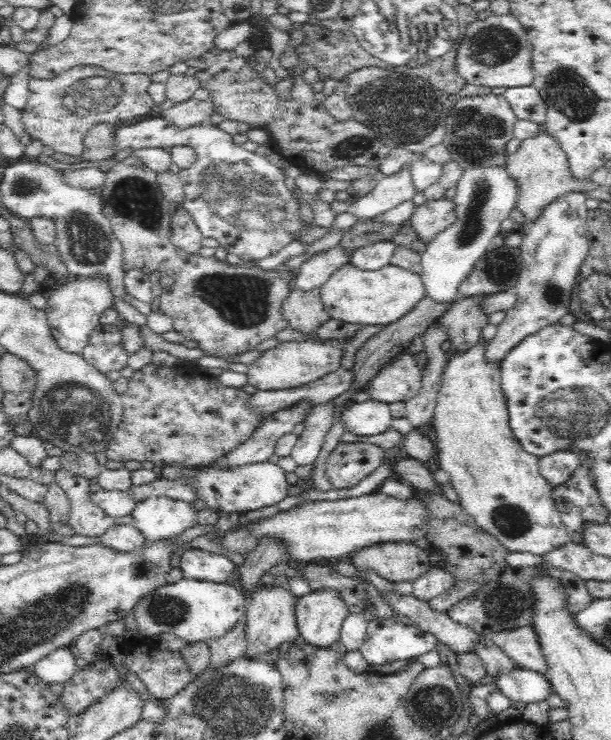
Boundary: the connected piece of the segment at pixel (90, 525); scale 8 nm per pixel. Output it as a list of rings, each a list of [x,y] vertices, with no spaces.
[[[59,467],[53,475],[53,482],[64,491],[69,500],[67,524],[76,535],[102,537],[106,530],[115,526],[114,518],[92,501],[91,482],[87,478]]]

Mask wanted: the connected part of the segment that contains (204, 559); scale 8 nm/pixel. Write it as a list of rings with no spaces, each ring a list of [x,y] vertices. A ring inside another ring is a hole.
[[[202,550],[185,551],[181,569],[184,579],[214,584],[232,584],[236,566],[227,557]]]

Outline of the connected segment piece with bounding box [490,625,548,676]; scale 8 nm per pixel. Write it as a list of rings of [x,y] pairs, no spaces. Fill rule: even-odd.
[[[531,625],[492,633],[490,640],[513,660],[518,669],[527,669],[548,676],[548,669]]]

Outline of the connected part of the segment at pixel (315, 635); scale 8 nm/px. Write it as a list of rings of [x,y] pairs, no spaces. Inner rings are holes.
[[[333,588],[312,591],[297,601],[297,625],[300,635],[306,643],[315,647],[331,646],[340,638],[342,624],[349,618],[351,611],[343,596]]]

